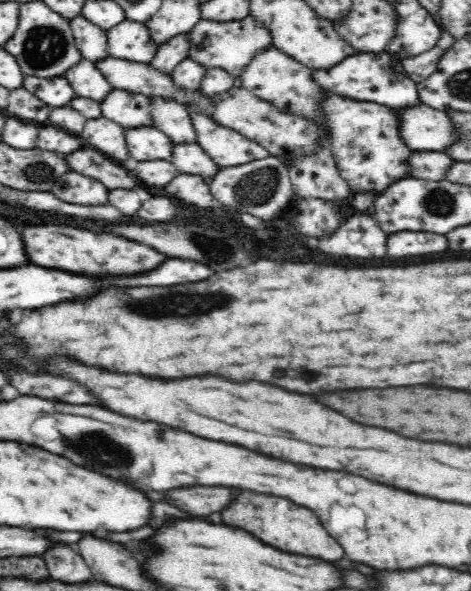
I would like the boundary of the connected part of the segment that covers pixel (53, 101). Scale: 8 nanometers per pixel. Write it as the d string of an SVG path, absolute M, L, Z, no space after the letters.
M24 76L23 87L29 89L31 93L35 93L41 101L45 101L47 105L53 105L53 107L65 107L73 97L73 89L69 85L69 80L64 76L42 78L35 76Z

